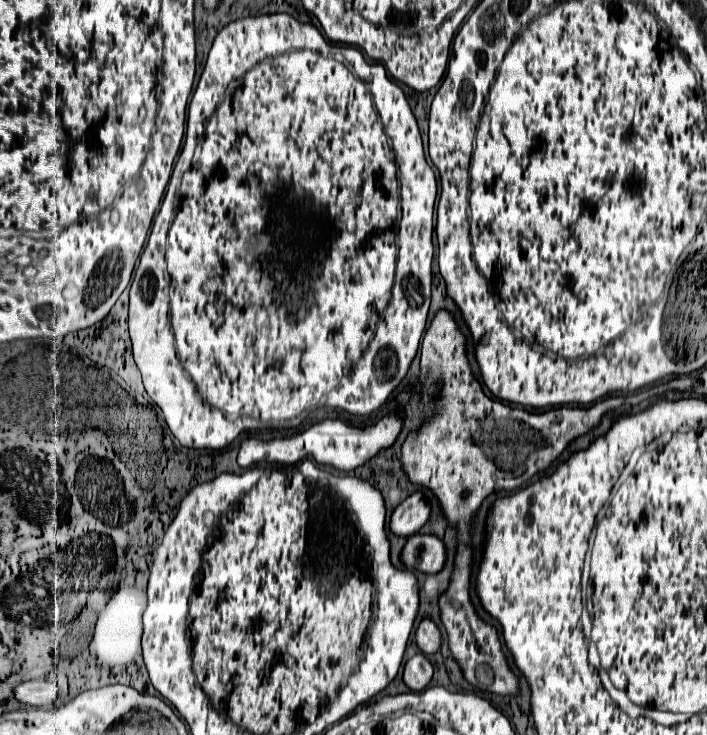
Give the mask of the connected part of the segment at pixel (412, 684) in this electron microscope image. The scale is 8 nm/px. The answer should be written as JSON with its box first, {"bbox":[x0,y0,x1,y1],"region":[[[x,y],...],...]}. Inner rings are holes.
{"bbox":[403,654,433,692],"region":[[[415,654],[413,658],[409,658],[405,662],[403,682],[411,690],[415,690],[415,692],[425,690],[427,684],[429,684],[429,680],[431,680],[431,676],[433,676],[433,666],[431,666],[431,662],[423,654]]]}

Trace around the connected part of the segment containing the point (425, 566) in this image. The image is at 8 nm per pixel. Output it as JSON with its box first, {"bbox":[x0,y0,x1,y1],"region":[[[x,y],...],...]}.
{"bbox":[401,534,445,574],"region":[[[413,534],[401,550],[401,562],[407,570],[437,574],[445,564],[443,542],[429,534]]]}

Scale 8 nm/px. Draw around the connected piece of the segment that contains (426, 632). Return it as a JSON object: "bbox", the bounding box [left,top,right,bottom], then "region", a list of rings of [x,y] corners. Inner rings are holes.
{"bbox":[415,618,441,654],"region":[[[429,618],[421,620],[421,624],[417,626],[417,630],[415,630],[415,642],[417,642],[419,650],[425,652],[425,654],[433,654],[433,652],[439,650],[439,646],[441,646],[441,634],[439,634],[437,626]]]}

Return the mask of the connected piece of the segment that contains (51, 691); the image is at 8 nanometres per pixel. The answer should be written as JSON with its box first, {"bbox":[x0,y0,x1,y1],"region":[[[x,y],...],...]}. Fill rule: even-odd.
{"bbox":[13,680,57,706],"region":[[[31,680],[15,686],[13,694],[19,702],[29,704],[29,706],[47,706],[53,704],[57,698],[57,684],[47,682],[47,680]]]}

